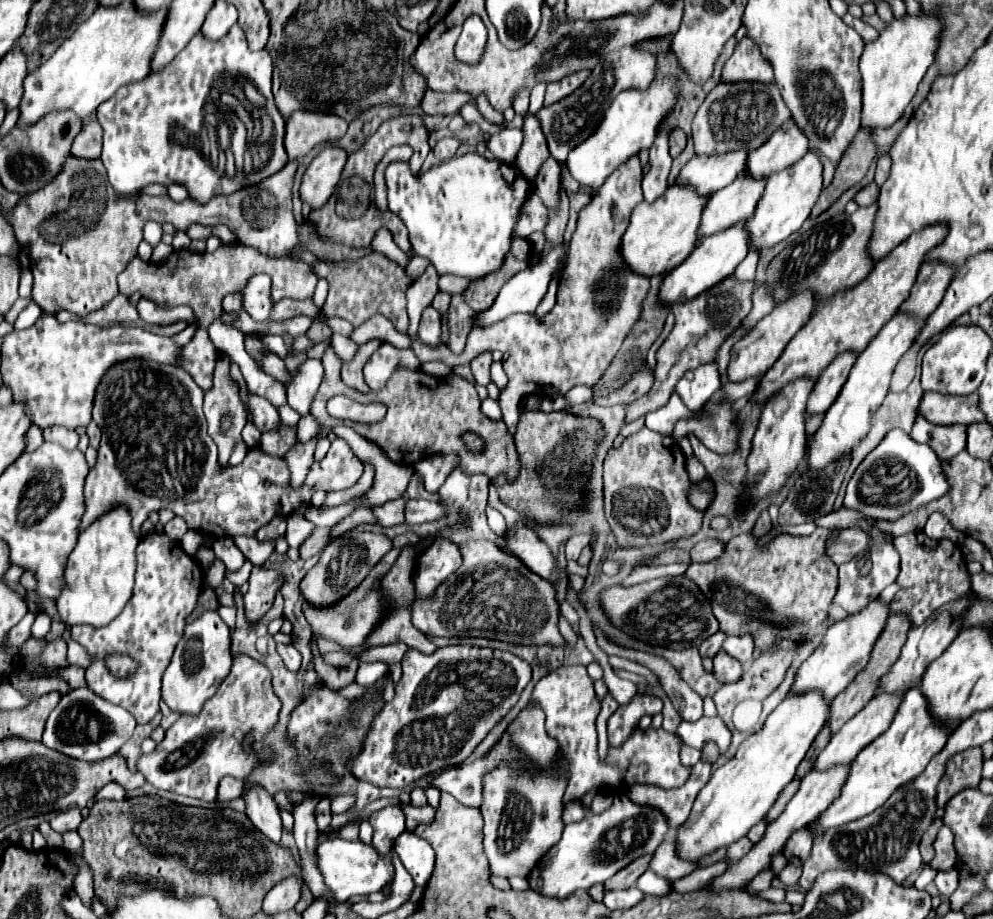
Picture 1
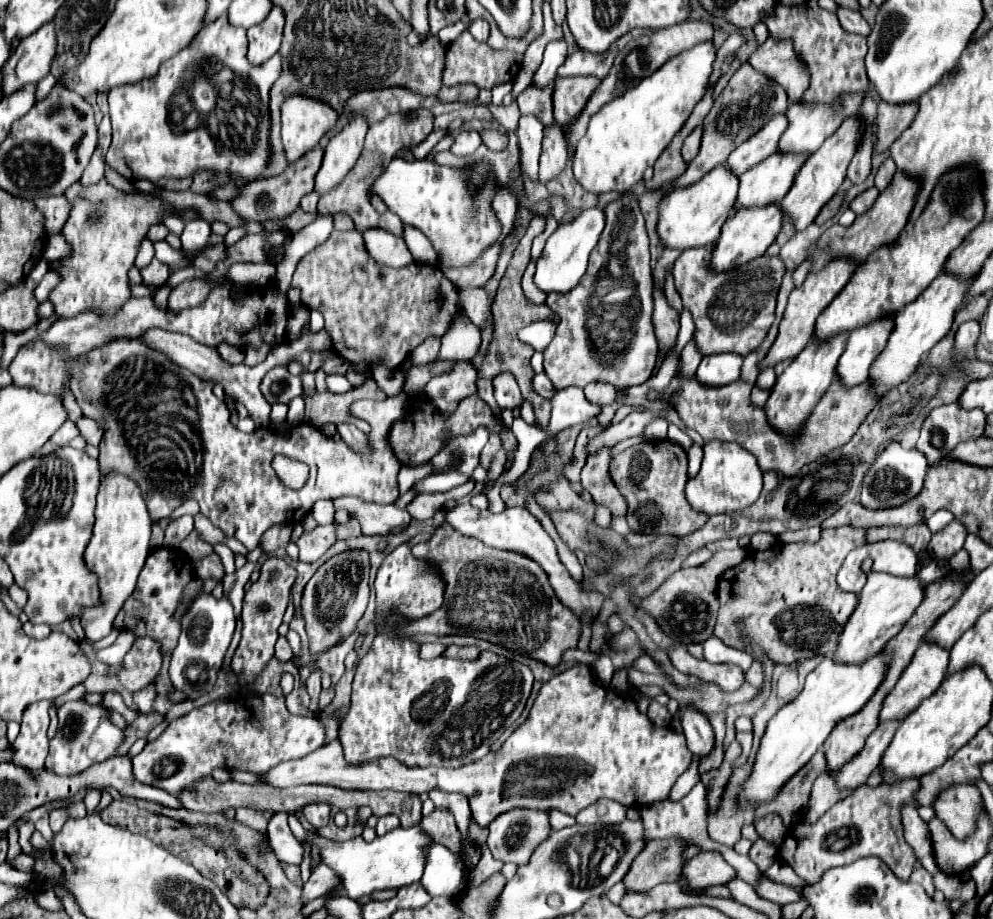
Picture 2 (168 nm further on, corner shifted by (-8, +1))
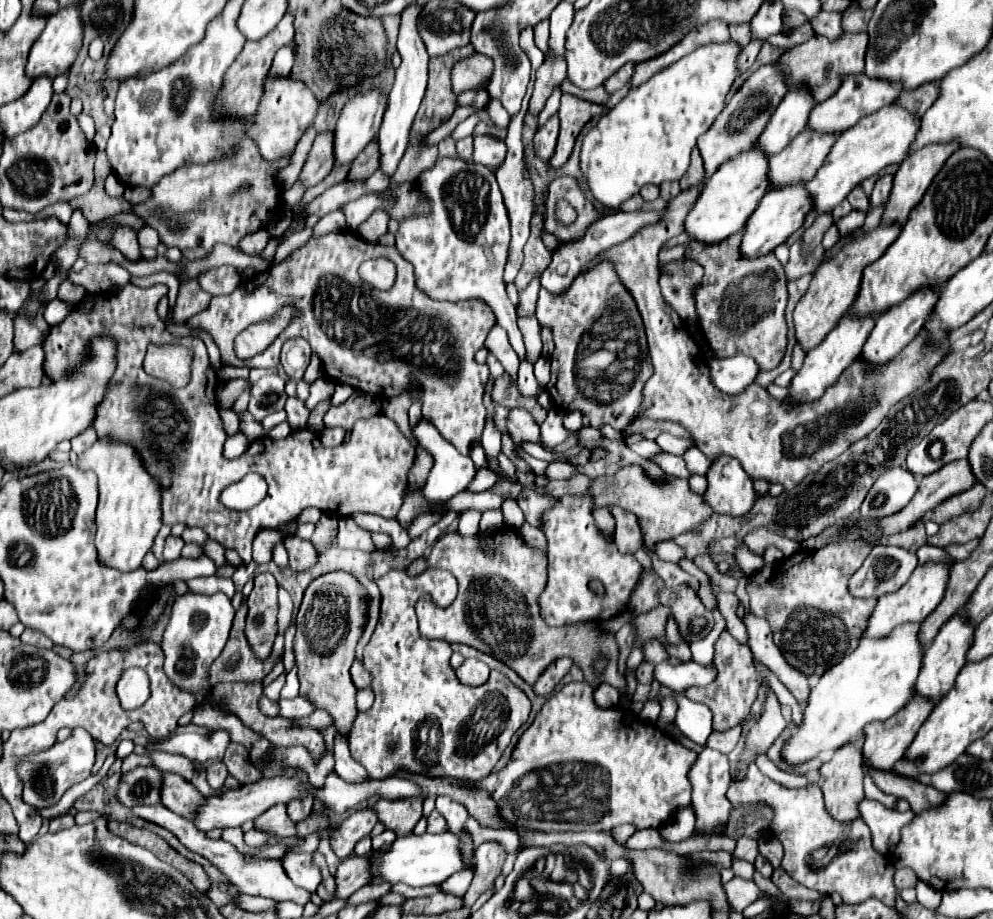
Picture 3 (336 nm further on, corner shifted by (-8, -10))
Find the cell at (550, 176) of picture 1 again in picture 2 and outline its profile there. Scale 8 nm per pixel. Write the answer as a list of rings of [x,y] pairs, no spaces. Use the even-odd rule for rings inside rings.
[[[554,121],[550,127],[544,129],[542,139],[542,153],[540,153],[540,181],[548,183],[554,179],[566,165],[566,137],[562,133],[562,127]]]

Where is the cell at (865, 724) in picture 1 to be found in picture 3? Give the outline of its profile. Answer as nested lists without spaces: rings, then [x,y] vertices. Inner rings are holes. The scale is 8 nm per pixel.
[[[964,612],[956,614],[954,618],[950,618],[940,628],[940,632],[932,640],[932,644],[924,650],[922,668],[920,668],[920,674],[918,674],[916,684],[914,684],[914,694],[916,696],[928,698],[932,704],[938,704],[946,696],[946,692],[950,692],[950,688],[956,682],[956,676],[958,676],[960,668],[966,664],[966,648],[970,646],[972,634],[974,634],[974,626],[966,620]]]

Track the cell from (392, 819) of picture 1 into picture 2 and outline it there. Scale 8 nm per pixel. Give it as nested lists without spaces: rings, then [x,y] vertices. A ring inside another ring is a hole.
[[[386,815],[386,817],[380,817],[380,821],[378,821],[378,825],[376,825],[376,833],[382,835],[382,833],[388,833],[390,829],[396,829],[396,827],[400,827],[398,817]]]

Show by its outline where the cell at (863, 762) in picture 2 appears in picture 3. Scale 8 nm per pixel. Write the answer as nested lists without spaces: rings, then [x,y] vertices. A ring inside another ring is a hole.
[[[916,696],[898,714],[894,714],[890,720],[868,724],[864,728],[866,740],[870,740],[870,742],[864,744],[866,768],[868,770],[890,770],[894,766],[894,762],[898,762],[902,758],[902,752],[910,746],[910,740],[914,740],[918,728],[924,724],[924,720],[926,720],[926,716],[930,714],[932,708],[934,708],[932,702],[928,702],[926,698],[918,698]]]

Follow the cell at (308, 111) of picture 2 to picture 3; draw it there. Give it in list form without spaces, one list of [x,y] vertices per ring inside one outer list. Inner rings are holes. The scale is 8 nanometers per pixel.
[[[288,78],[266,80],[264,96],[260,100],[258,112],[254,116],[254,126],[250,128],[248,136],[252,140],[256,140],[260,152],[266,160],[290,158],[298,140],[302,138],[302,134],[314,124],[318,106],[320,104],[318,104],[316,96],[302,82],[292,82]]]

